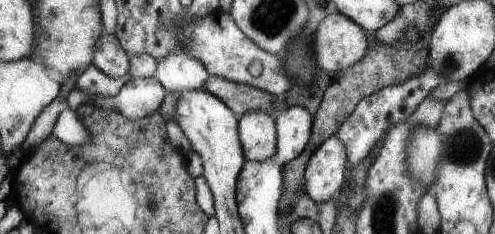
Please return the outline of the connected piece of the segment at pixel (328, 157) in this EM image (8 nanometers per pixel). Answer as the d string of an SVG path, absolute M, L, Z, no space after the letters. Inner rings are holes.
M335 136L321 142L303 168L301 184L307 198L313 200L313 204L331 202L345 186L345 168L347 152L343 144Z

